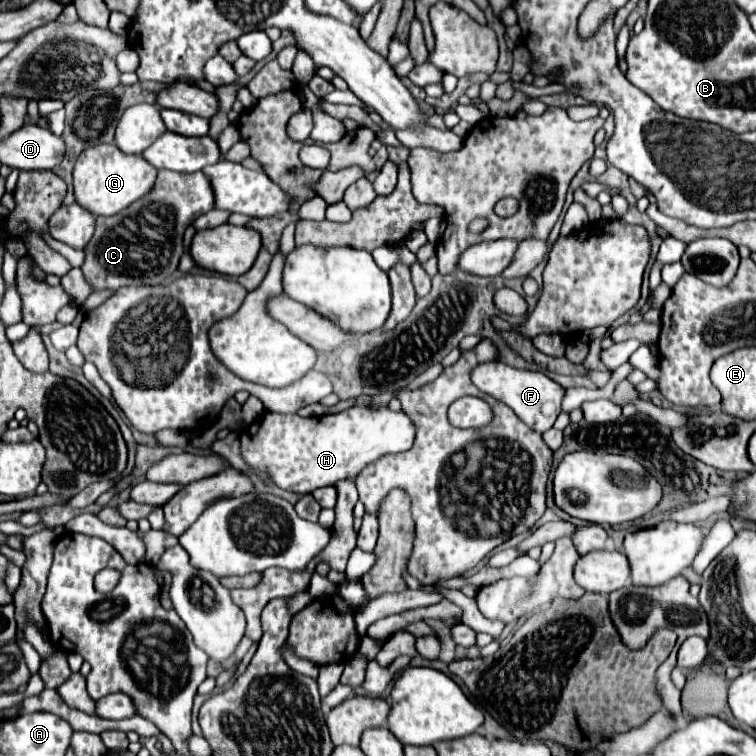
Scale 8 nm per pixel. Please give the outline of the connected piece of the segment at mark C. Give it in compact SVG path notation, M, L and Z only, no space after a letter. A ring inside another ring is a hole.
M158 170L154 190L132 202L126 210L114 216L98 218L96 230L84 248L82 274L94 290L118 290L120 286L162 284L178 268L184 254L182 236L190 220L214 208L214 192L202 172L178 174L172 170Z

